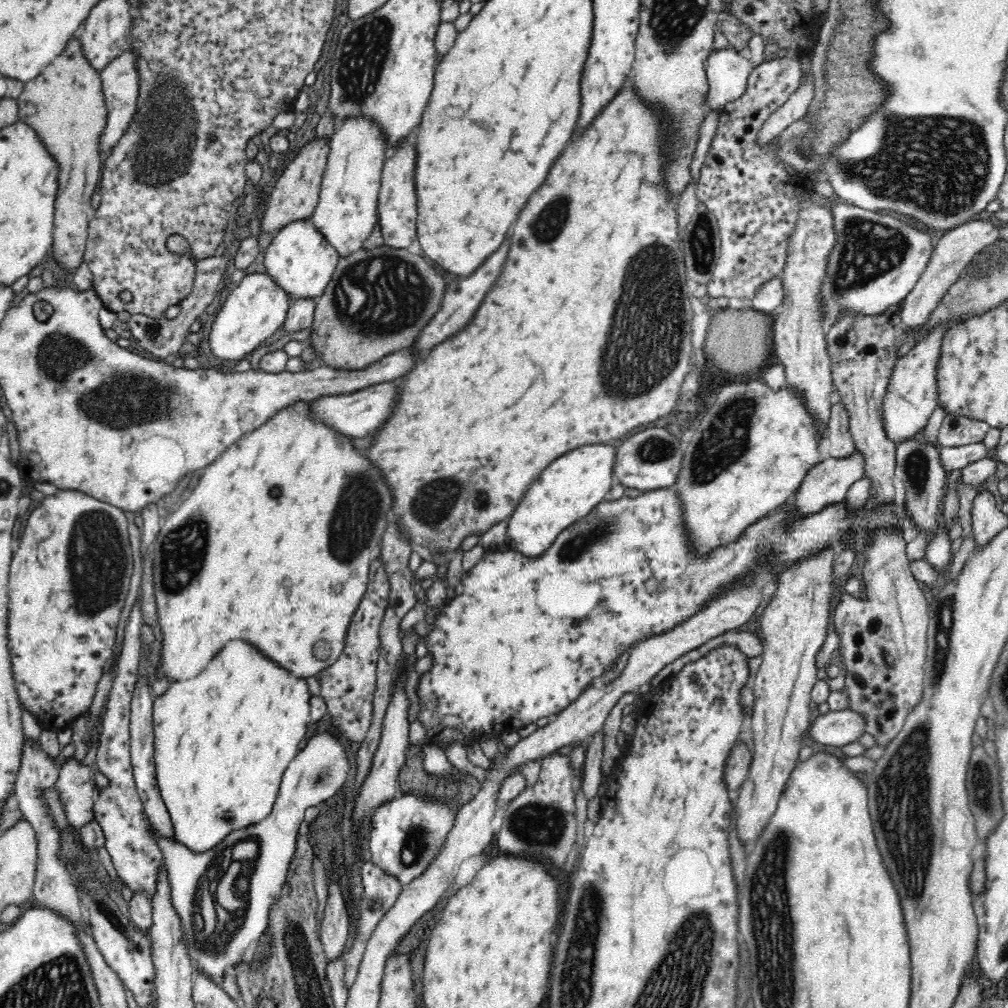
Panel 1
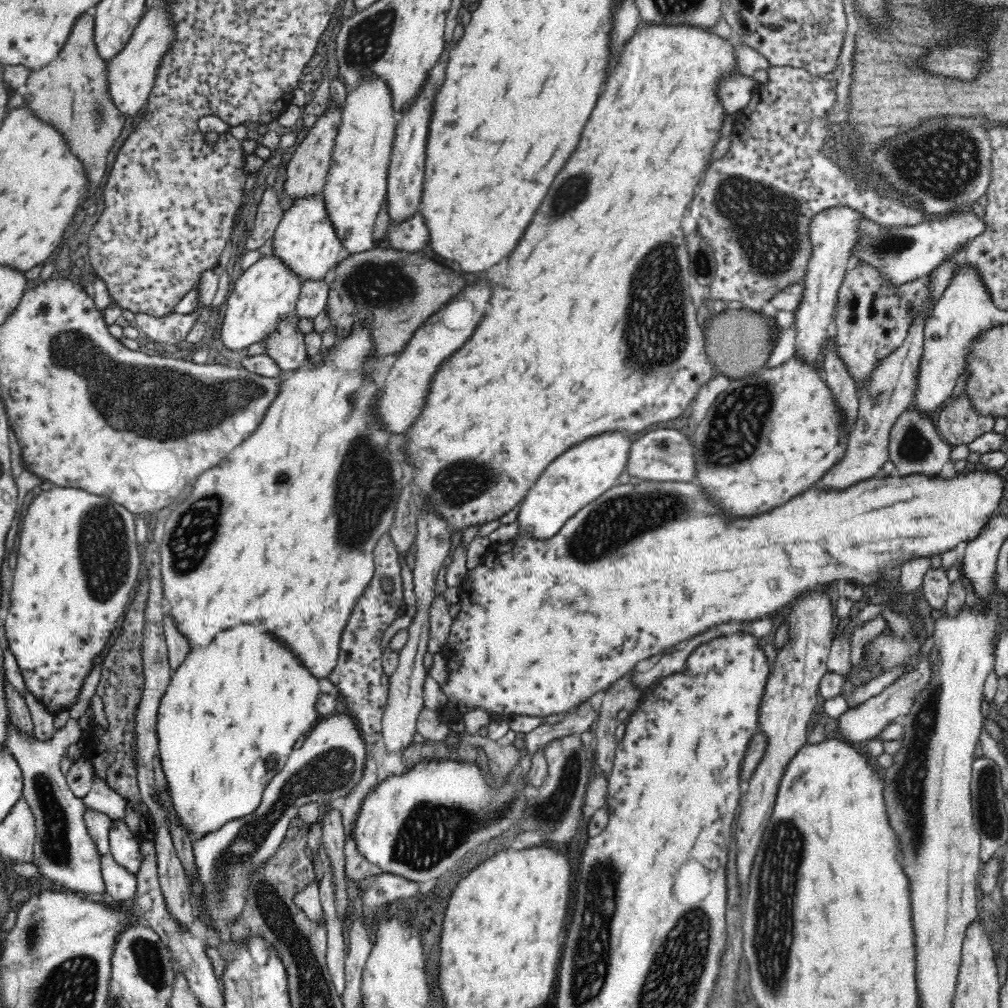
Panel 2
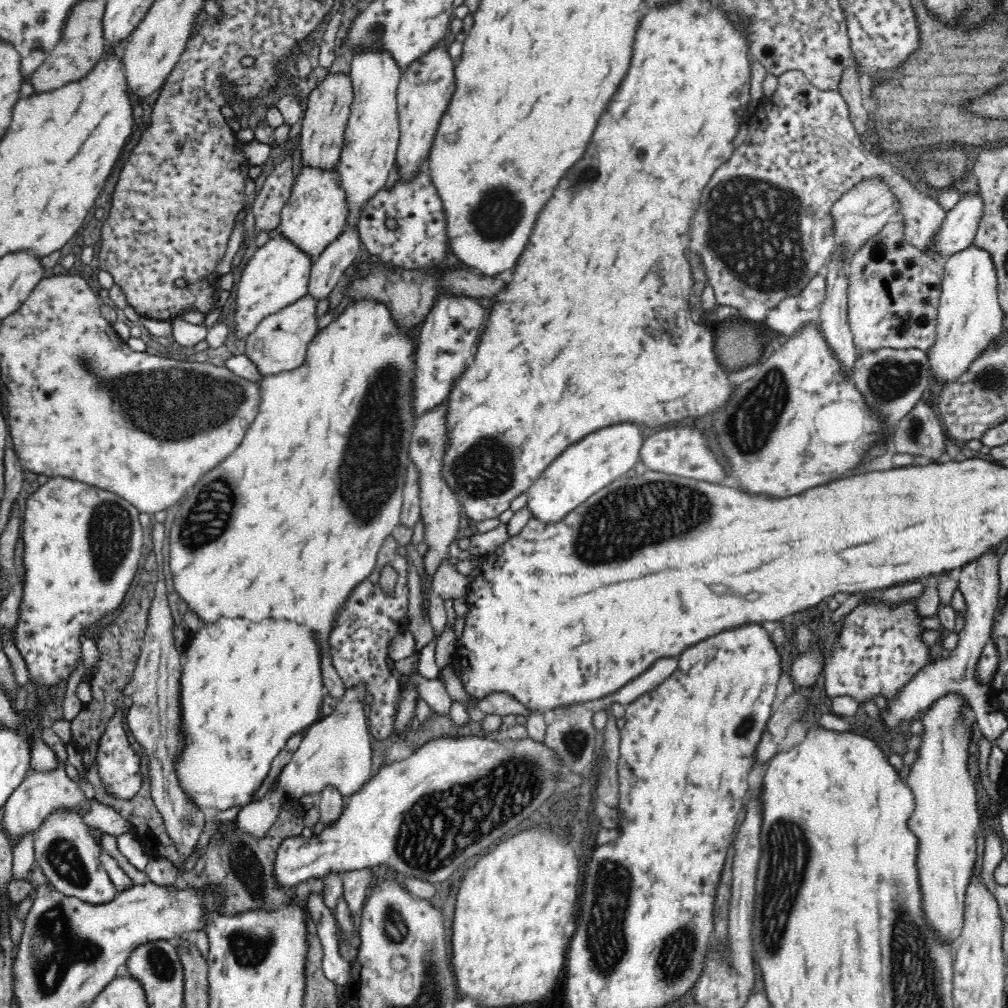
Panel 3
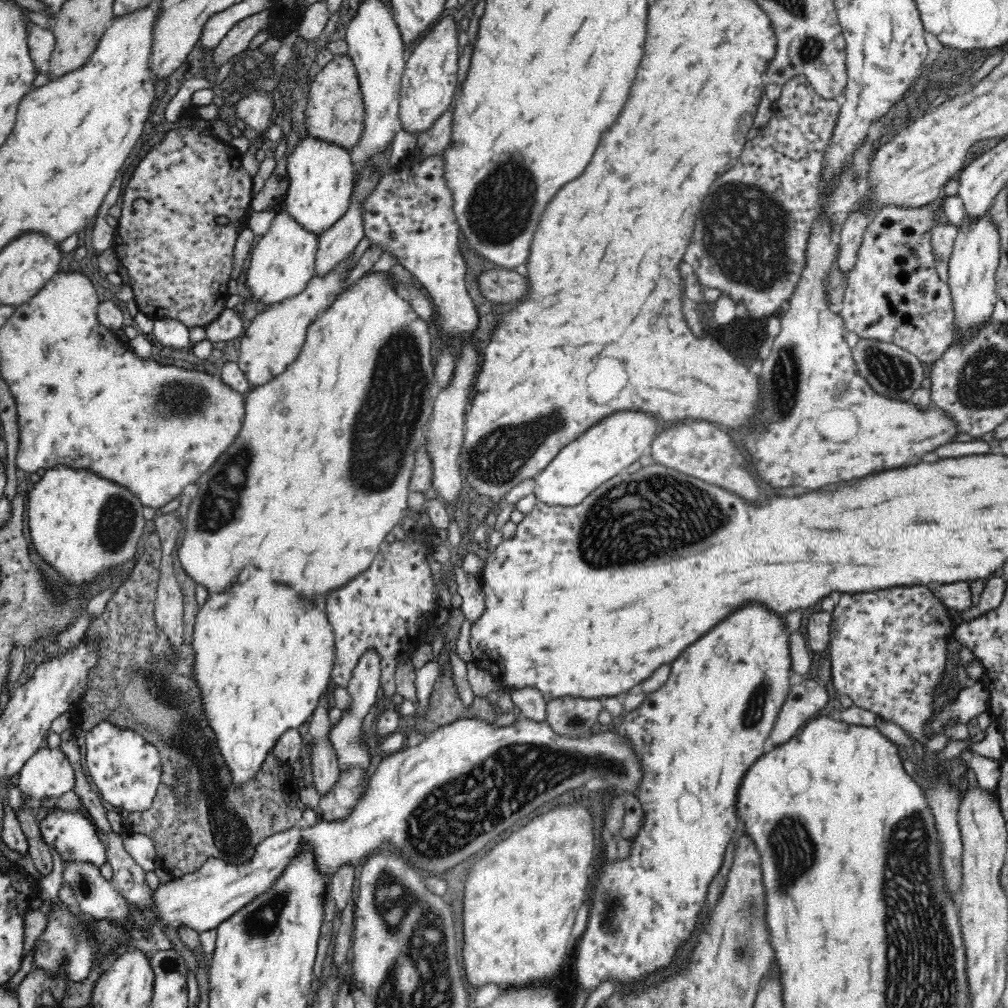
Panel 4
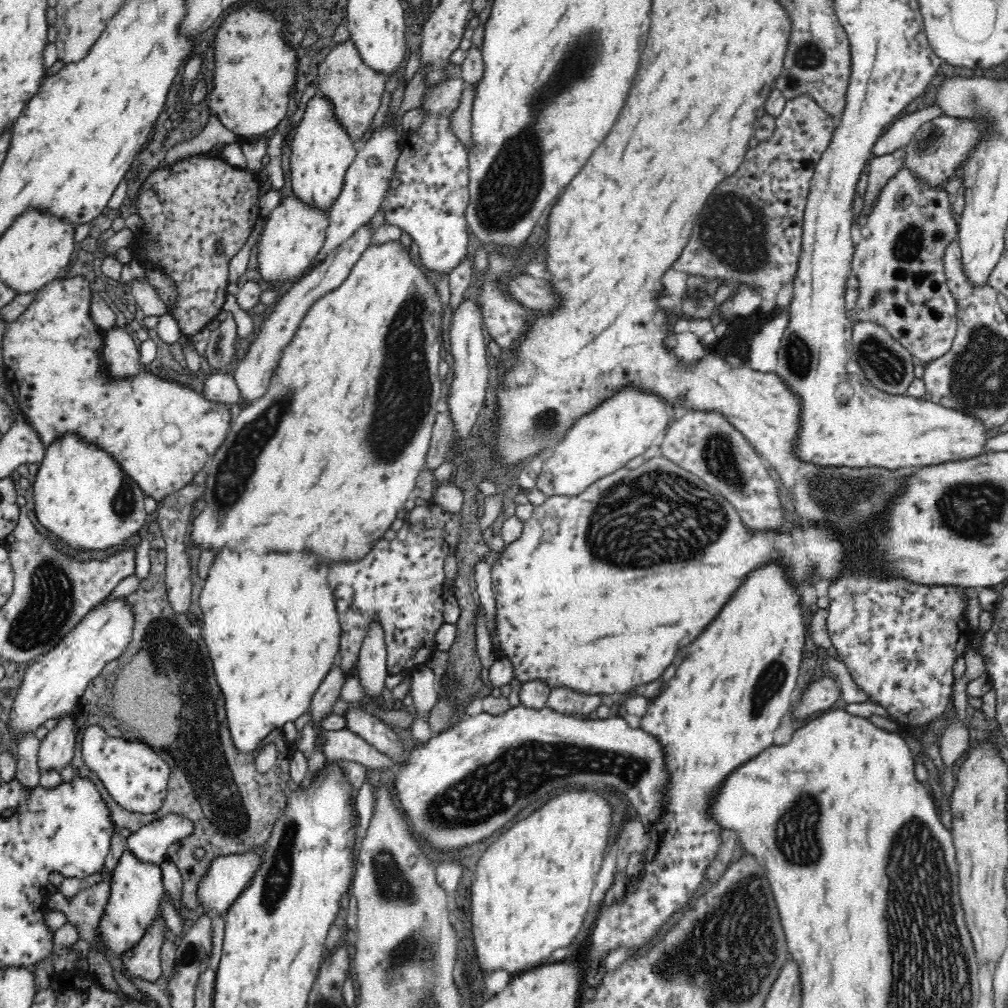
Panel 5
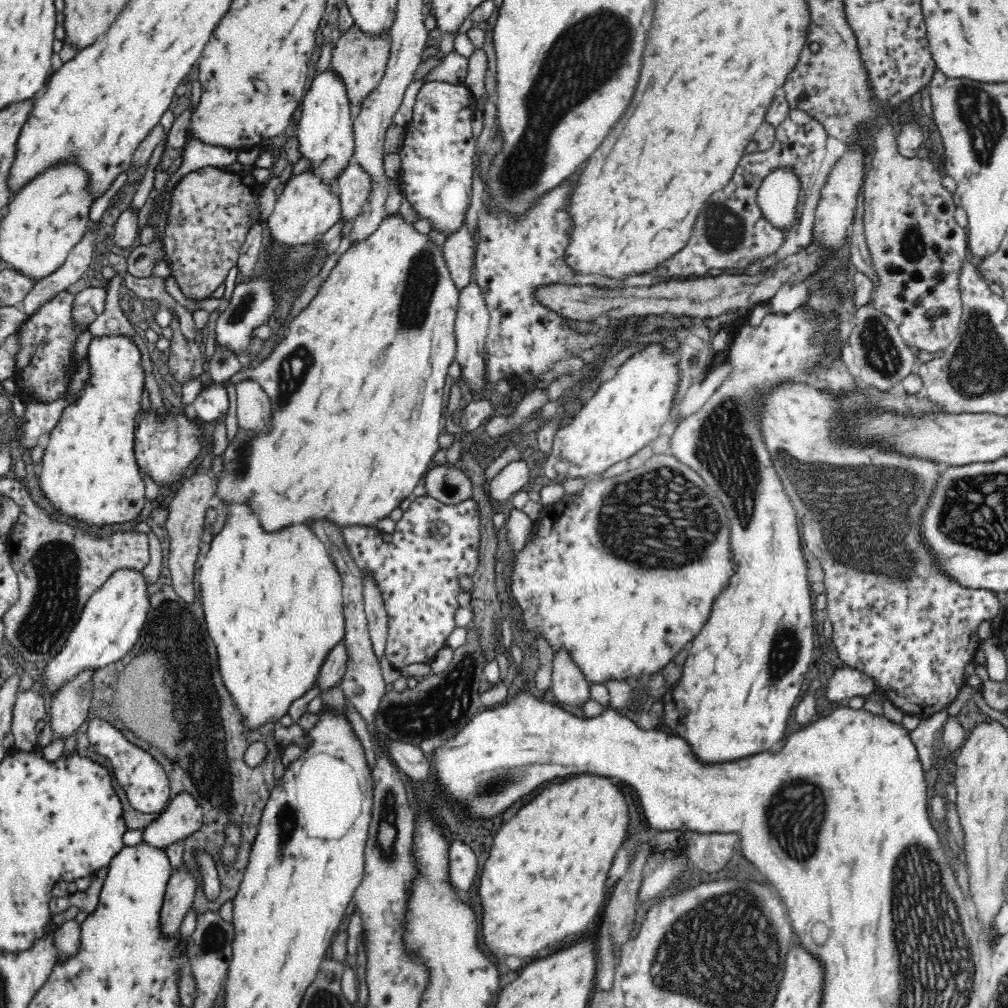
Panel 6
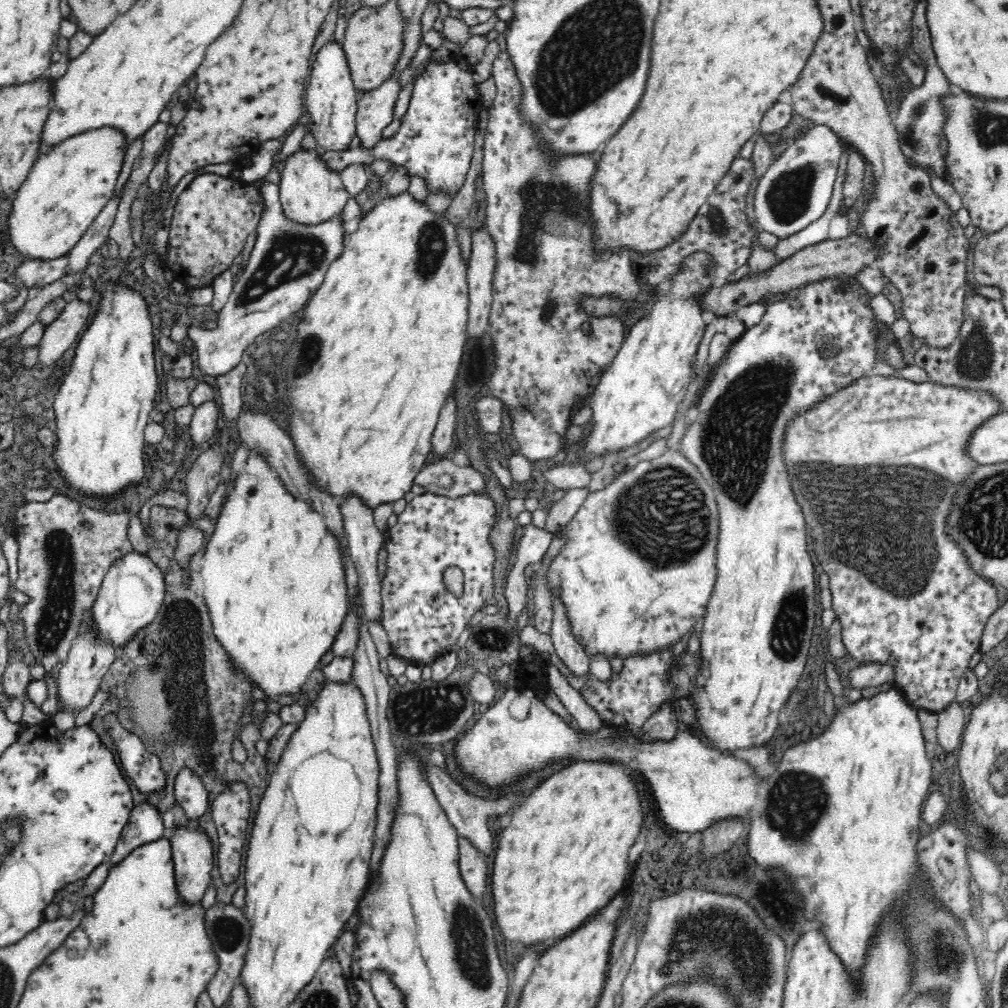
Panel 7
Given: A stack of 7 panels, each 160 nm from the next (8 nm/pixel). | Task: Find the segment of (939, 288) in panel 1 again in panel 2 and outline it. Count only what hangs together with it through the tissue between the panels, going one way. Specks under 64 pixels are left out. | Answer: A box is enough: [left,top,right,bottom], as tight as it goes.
[814,238,972,491]

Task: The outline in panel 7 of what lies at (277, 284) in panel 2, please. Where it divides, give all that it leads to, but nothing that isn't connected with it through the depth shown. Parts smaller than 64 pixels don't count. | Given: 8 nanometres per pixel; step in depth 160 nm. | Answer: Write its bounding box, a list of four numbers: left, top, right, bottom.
[278,150,351,225]

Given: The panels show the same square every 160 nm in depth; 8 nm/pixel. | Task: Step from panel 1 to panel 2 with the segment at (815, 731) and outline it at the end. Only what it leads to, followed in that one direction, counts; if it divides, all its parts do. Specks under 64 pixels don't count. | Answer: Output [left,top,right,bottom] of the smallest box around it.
[836,659,930,744]

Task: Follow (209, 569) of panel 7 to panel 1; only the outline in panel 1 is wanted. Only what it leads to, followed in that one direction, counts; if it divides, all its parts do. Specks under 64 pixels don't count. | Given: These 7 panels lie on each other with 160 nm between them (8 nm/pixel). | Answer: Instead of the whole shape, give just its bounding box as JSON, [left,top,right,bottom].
[152,640,310,853]

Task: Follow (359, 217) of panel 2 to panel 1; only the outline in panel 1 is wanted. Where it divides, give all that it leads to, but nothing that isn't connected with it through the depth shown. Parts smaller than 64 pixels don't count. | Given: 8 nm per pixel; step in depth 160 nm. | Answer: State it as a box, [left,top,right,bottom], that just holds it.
[311,118,386,258]

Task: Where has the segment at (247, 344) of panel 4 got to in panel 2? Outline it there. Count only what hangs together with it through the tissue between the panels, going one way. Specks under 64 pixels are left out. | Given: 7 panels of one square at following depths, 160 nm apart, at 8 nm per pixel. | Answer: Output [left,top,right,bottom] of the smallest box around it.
[266,314,308,371]

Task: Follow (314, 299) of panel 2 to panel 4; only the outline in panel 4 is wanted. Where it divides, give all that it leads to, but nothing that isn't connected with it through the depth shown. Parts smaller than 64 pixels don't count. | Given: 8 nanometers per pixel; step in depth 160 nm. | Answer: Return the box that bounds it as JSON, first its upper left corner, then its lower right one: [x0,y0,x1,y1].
[315,146,392,277]

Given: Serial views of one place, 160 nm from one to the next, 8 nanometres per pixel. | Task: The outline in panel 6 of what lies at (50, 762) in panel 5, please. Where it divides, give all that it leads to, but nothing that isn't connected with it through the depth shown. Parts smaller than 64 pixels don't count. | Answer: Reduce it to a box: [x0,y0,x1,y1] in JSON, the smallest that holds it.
[50,671,94,743]

